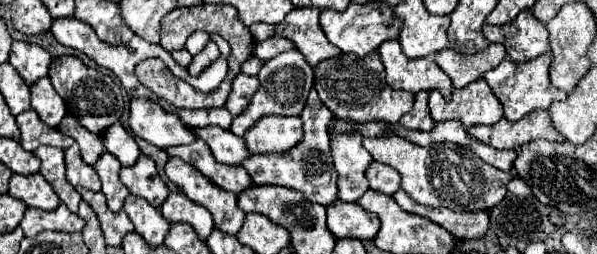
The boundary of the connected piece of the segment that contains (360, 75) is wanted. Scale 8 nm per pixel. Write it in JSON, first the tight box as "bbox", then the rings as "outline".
{"bbox":[314,54,414,122],"outline":[[[340,54],[336,58],[322,60],[314,68],[314,88],[320,100],[332,110],[336,118],[352,120],[352,122],[398,122],[414,102],[414,94],[410,92],[394,92],[384,80],[384,66],[378,54],[368,54],[364,58],[354,54]]]}

